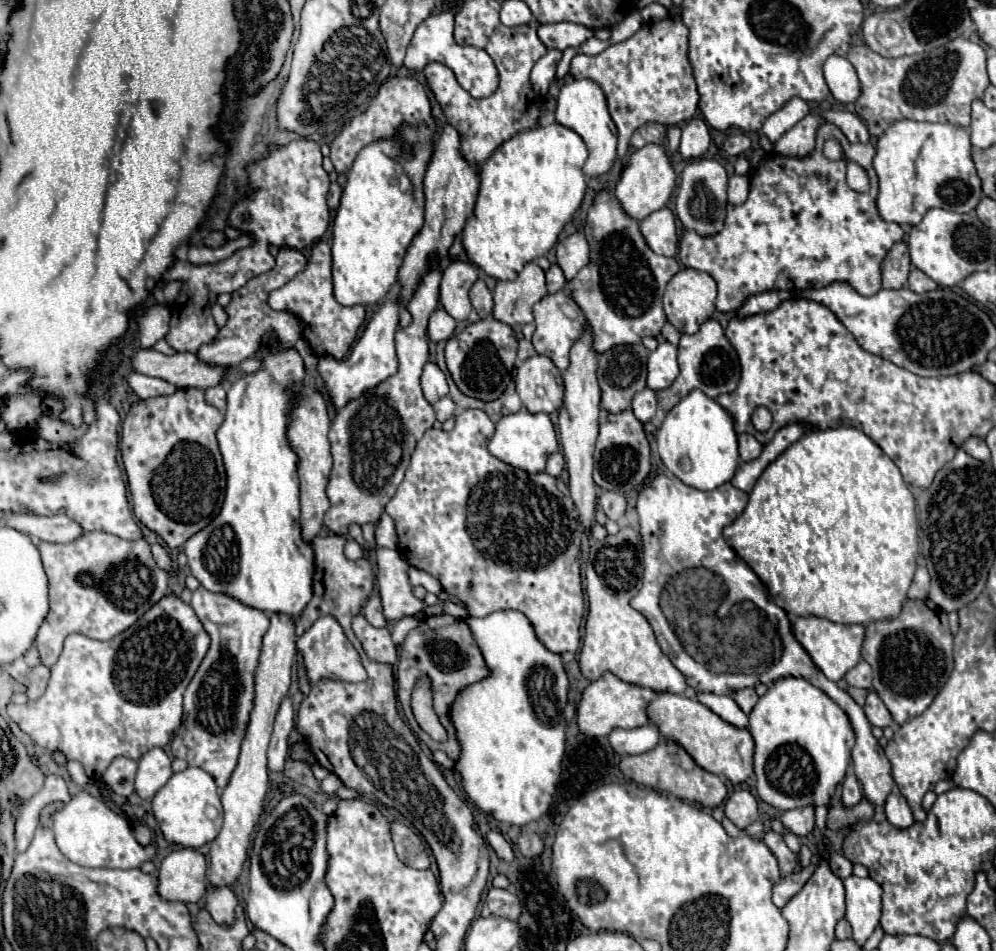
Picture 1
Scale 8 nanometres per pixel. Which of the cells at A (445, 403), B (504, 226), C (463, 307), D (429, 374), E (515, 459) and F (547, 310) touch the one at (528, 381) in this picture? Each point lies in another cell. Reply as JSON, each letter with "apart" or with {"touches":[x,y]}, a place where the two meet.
{"A":"apart","B":"apart","C":"apart","D":"apart","E":{"touches":[536,413]},"F":{"touches":[551,360]}}

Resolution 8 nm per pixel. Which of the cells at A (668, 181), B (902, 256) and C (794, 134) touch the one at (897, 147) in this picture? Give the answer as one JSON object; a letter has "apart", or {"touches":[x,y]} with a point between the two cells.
{"A":"apart","B":"apart","C":"apart"}

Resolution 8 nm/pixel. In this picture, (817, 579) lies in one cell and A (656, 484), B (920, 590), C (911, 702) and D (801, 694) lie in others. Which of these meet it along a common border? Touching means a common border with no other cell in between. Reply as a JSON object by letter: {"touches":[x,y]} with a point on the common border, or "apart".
{"A":{"touches":[730,546]},"B":{"touches":[912,580]},"C":{"touches":[888,618]},"D":"apart"}

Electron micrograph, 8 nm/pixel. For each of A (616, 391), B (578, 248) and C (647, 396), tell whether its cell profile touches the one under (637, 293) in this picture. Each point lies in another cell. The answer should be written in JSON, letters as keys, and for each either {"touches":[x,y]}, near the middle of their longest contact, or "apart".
{"A":{"touches":[619,345]},"B":{"touches":[589,255]},"C":"apart"}

